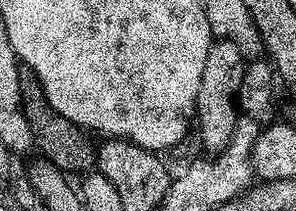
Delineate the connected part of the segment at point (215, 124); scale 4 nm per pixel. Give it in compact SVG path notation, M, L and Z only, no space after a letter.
M216 39L211 49L206 53L206 66L202 68L202 85L198 85L198 97L196 98L195 122L200 123L200 143L205 147L205 152L219 153L230 140L236 128L238 118L238 89L242 85L242 73L246 66L246 56L240 52L238 45L234 45L229 39Z

